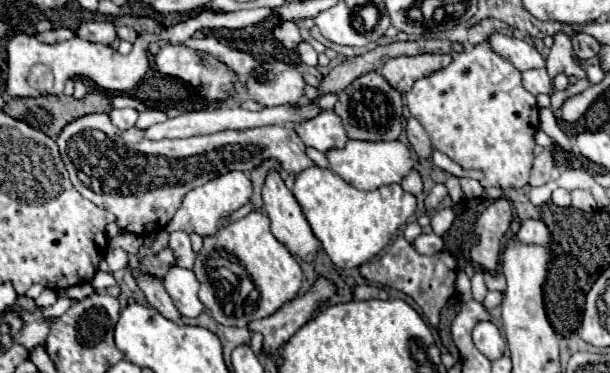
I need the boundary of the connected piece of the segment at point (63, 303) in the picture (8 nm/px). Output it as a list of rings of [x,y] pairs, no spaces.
[[[59,297],[59,301],[53,305],[53,307],[49,307],[49,309],[43,309],[43,313],[45,315],[51,315],[51,317],[61,317],[71,305],[75,305],[77,303],[77,299],[69,299],[69,297]]]

